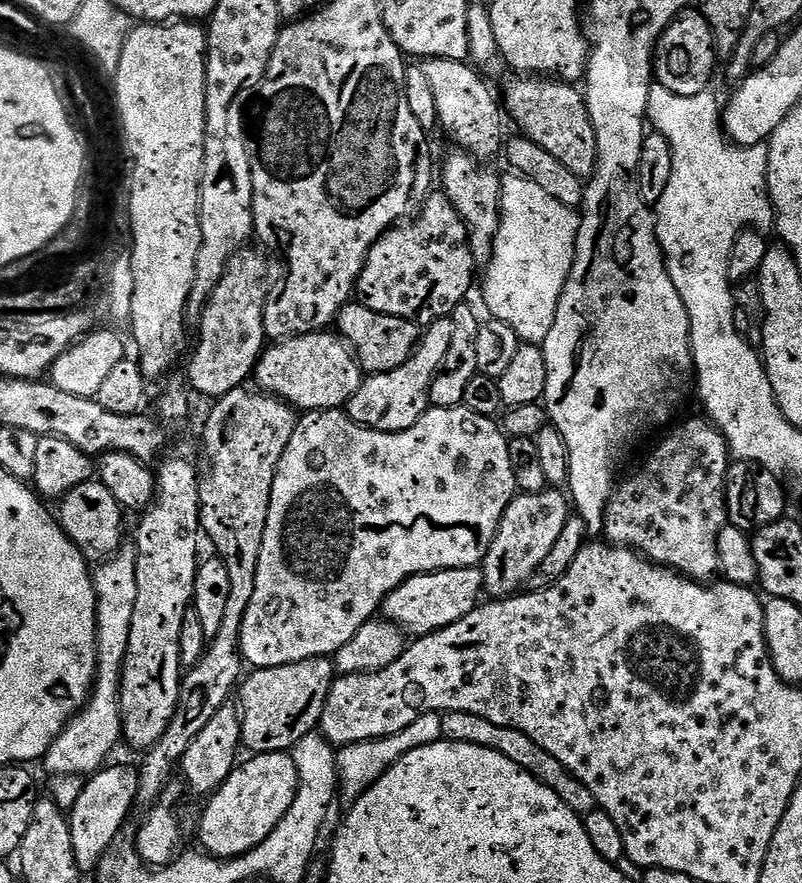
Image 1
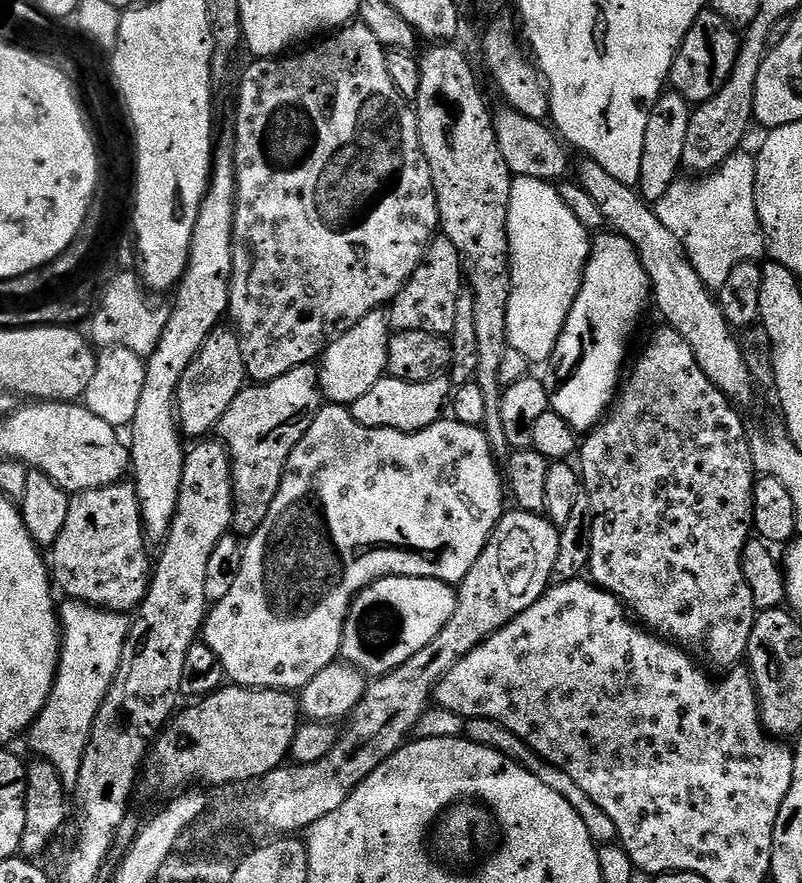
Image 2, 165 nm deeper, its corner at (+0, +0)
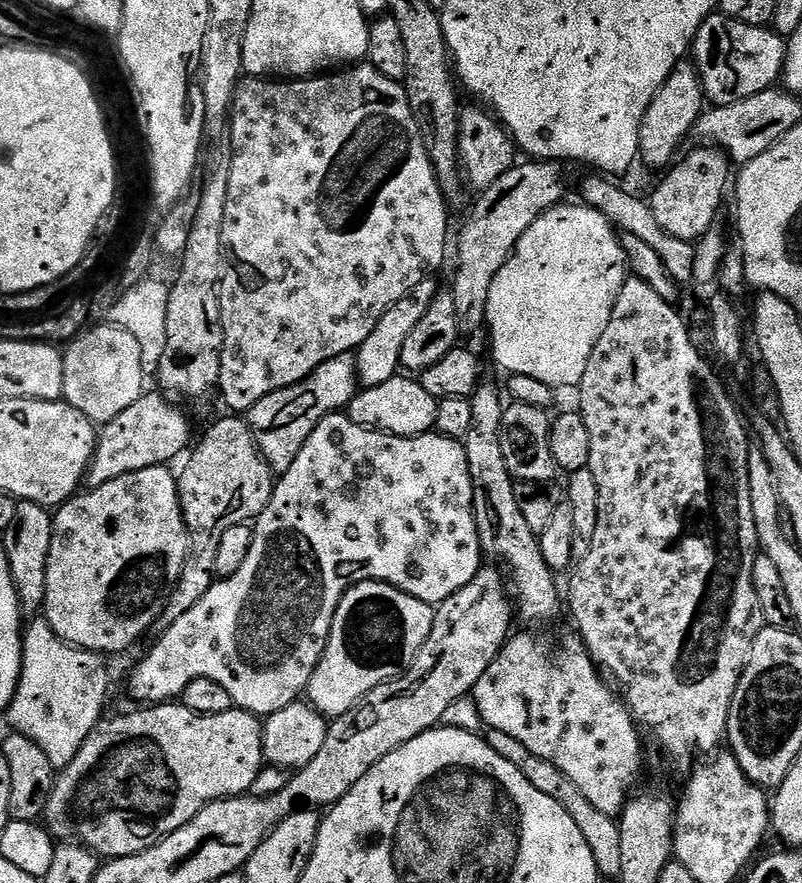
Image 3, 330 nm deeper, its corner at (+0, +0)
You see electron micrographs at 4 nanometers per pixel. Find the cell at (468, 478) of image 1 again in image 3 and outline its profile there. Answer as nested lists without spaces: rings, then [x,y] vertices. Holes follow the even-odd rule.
[[[346,414],[324,416],[322,422],[318,422],[314,434],[306,438],[306,446],[298,450],[294,466],[290,466],[290,470],[286,470],[275,481],[266,510],[262,510],[262,514],[254,521],[250,554],[246,554],[246,563],[242,565],[242,570],[238,570],[238,574],[217,579],[210,586],[210,590],[202,594],[200,601],[190,606],[186,614],[182,614],[182,618],[163,629],[165,632],[161,634],[160,641],[141,658],[140,665],[133,670],[132,677],[128,680],[128,692],[134,699],[144,700],[140,702],[151,706],[175,701],[183,697],[190,682],[197,678],[210,678],[210,682],[218,682],[218,686],[222,686],[222,690],[230,694],[235,707],[267,718],[278,710],[297,703],[307,693],[310,678],[326,650],[334,614],[344,595],[353,586],[367,580],[382,580],[386,584],[401,588],[406,594],[422,602],[439,606],[443,600],[450,598],[450,594],[458,594],[458,590],[467,586],[480,573],[481,567],[482,553],[474,514],[474,486],[470,478],[470,466],[466,462],[466,450],[461,441],[451,440],[435,431],[430,431],[425,436],[391,436],[385,432],[373,432],[371,428],[358,426]]]

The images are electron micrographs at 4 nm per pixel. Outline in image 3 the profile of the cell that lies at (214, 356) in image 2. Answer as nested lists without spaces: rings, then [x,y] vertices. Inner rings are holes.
[[[159,390],[145,391],[118,418],[99,429],[96,438],[96,452],[88,468],[86,484],[89,489],[102,486],[122,474],[134,470],[146,470],[171,465],[175,456],[183,457],[189,451],[192,440],[192,424],[179,403],[173,402]],[[192,440],[192,441],[191,441]],[[189,443],[189,444],[188,444]],[[185,451],[185,452],[184,452]],[[184,452],[184,453],[183,453]]]

